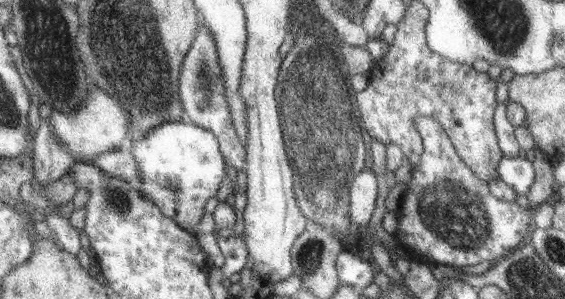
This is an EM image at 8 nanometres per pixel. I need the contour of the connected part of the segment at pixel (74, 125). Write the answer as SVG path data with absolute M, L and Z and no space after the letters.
M92 90L90 96L84 100L84 106L77 108L70 114L53 111L49 116L49 123L53 126L53 133L57 140L70 151L77 161L94 164L99 154L106 154L111 150L119 150L119 143L123 138L130 136L130 127L133 120L129 120L129 114L118 98L108 96L102 90Z

